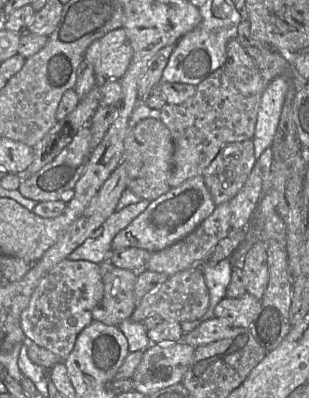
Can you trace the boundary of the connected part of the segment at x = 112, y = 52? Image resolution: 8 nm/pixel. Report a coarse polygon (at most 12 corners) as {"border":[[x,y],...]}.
{"border":[[123,28],[107,33],[84,59],[99,80],[120,80],[133,57]]}

